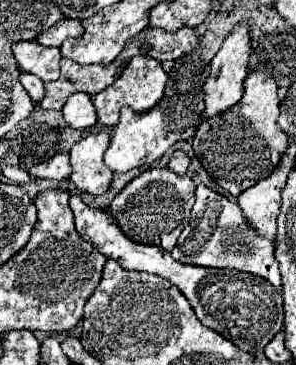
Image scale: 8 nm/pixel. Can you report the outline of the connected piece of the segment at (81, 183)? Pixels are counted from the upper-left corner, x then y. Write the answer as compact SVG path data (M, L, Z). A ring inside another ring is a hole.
M105 132L87 134L83 140L73 144L73 148L71 148L71 168L73 168L73 172L69 174L67 182L73 184L81 194L101 196L109 188L113 172L103 164L103 154L105 154L107 146L109 146L109 134L105 134Z

